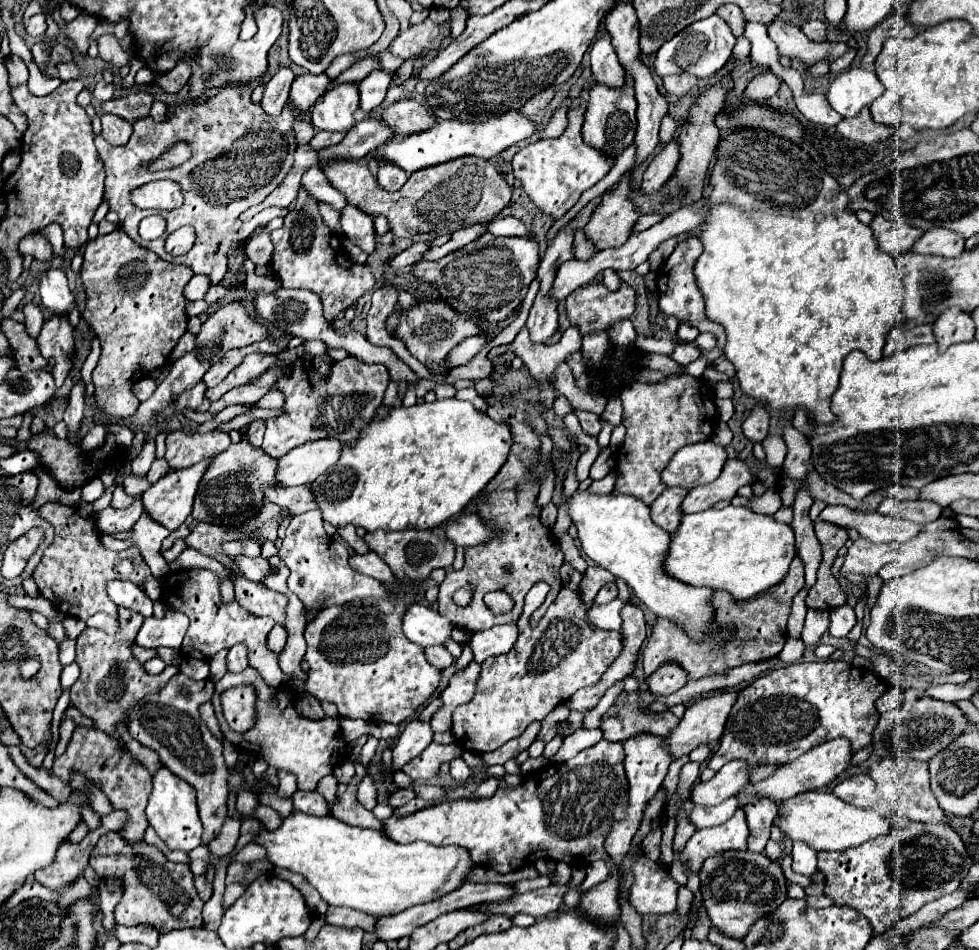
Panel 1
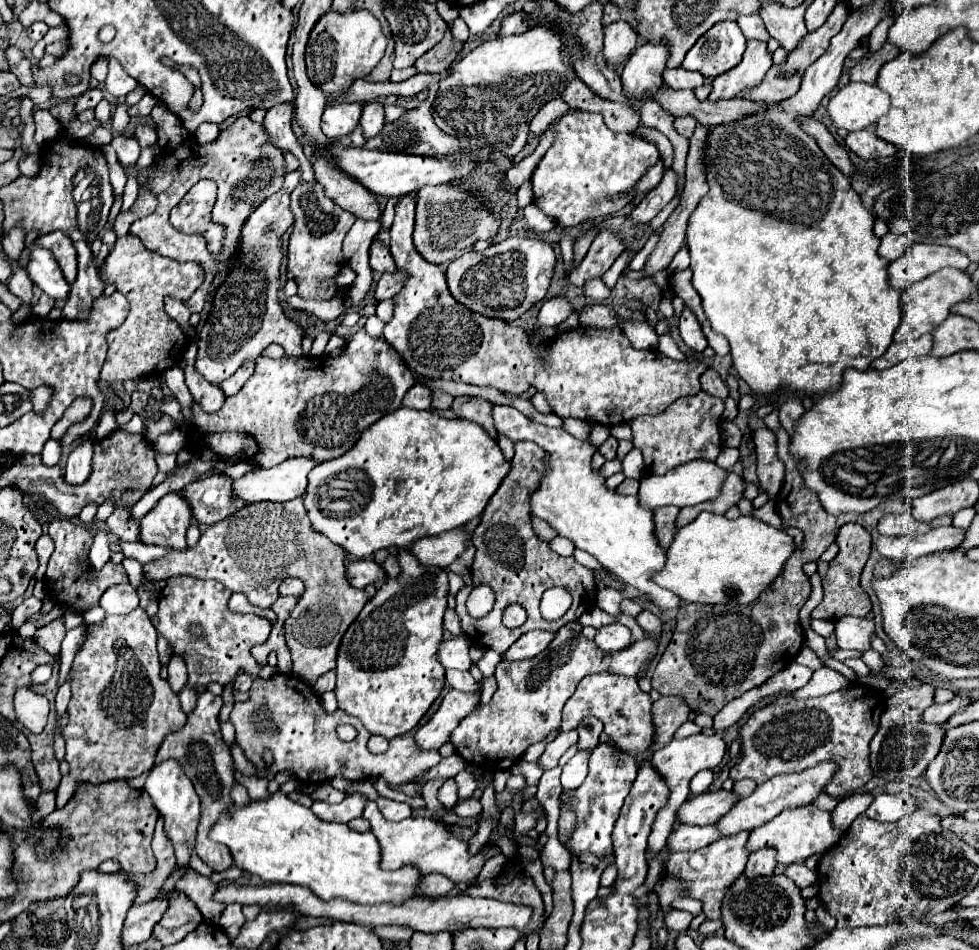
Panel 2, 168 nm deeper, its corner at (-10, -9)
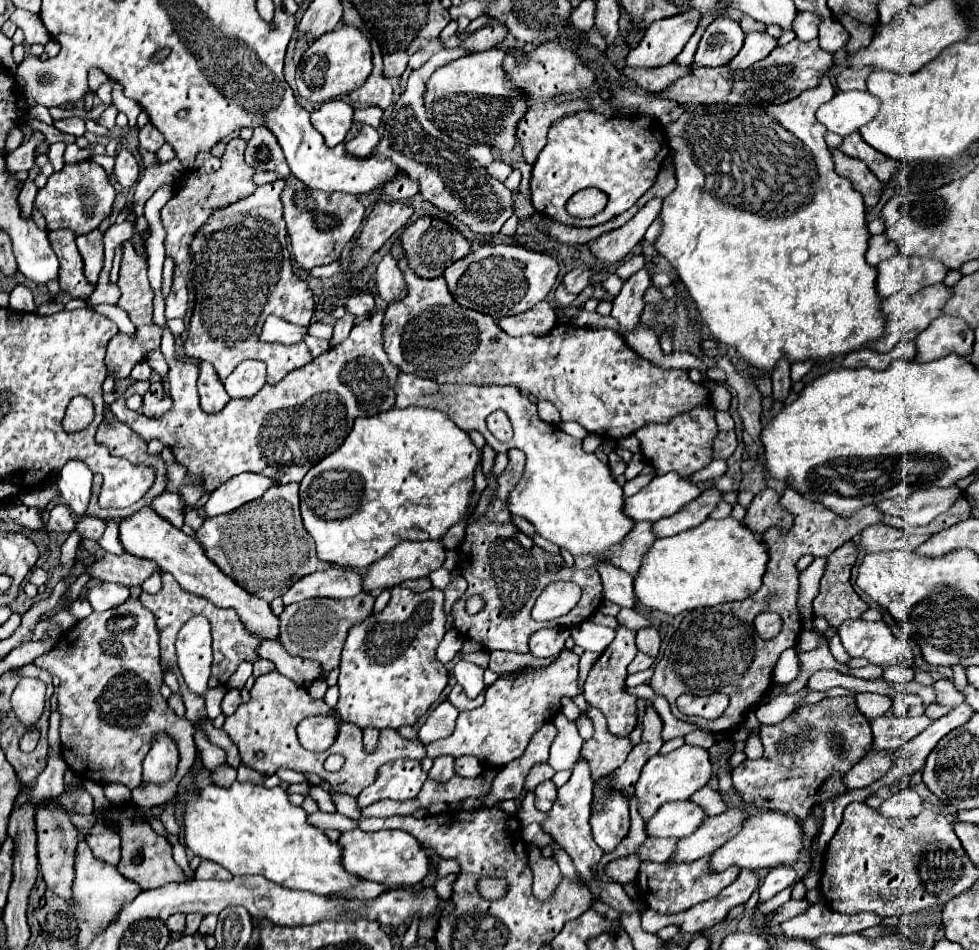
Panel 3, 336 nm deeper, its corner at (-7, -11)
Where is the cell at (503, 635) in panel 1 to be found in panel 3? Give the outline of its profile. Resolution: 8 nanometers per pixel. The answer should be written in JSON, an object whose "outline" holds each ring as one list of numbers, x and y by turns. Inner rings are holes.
{"outline":[[552,627,540,629,530,637,530,653,534,657,554,657,564,649,564,641,570,637,570,629]]}

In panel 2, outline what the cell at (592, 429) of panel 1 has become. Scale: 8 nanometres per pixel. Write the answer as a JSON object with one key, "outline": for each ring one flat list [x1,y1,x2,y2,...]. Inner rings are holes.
{"outline":[[609,437,601,447,599,447,599,453,609,461,609,459,615,459,617,457,617,439,615,437]]}

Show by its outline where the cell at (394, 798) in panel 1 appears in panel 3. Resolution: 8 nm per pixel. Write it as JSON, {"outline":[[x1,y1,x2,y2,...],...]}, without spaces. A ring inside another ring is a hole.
{"outline":[[438,757,438,759,434,761,434,767,432,767,430,773,428,773,428,779,438,781,438,783,444,783,444,781,452,779,454,775,456,775,454,759,452,759,452,757]]}

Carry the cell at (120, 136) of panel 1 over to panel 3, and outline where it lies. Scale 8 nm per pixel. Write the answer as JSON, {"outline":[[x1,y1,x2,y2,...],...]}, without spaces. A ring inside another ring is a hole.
{"outline":[[120,149,118,155,116,155,114,175,116,175,116,181,118,181,122,187,130,187,130,185,134,185,136,179,138,179,138,175,140,175,138,159,136,159,130,151]]}

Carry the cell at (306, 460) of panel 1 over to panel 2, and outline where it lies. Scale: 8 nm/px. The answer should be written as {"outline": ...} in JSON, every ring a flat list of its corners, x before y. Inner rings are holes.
{"outline":[[311,457,287,459,271,469,255,469,233,481,233,499,255,501,291,501,305,495,307,475,315,467]]}

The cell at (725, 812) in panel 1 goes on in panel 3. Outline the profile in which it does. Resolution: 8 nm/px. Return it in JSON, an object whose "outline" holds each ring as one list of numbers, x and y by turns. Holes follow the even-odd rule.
{"outline":[[648,837,644,841,644,845,640,845,636,849,636,853,640,855,640,859,648,859,648,861,656,861,656,863,666,863,672,859,674,851,676,851,676,837]]}

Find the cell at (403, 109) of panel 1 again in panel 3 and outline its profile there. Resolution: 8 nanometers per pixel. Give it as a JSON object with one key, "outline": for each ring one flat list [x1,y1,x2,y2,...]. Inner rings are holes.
{"outline":[[366,107,366,109,356,109,354,111,354,121,360,121,360,123,368,123,372,127,380,127,380,121,382,121,382,109,380,107]]}

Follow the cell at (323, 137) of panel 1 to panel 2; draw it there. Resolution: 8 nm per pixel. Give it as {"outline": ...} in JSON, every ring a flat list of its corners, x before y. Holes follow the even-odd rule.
{"outline":[[357,127,351,135,347,135,347,137,341,137,339,139,339,143,343,145,343,147,361,147,363,143,365,143,365,137,363,137,363,131]]}

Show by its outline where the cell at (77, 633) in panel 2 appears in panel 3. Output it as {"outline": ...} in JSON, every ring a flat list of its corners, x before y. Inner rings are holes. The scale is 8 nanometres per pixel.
{"outline":[[54,709,50,715,50,729,48,729,48,743,50,743,48,765,38,775,36,787,26,787,26,799,30,799,32,803,38,803,40,799,54,799,64,791,64,773,68,771,68,765,60,755,58,729,60,729,60,713,58,709]]}

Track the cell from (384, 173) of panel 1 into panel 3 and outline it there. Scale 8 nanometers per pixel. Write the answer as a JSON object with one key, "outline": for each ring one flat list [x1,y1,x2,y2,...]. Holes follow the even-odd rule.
{"outline":[[400,239,392,245,392,255,404,275,406,297,390,301,384,315,384,349,388,359,402,371,416,377,434,379,438,383,474,383,474,385,514,385,522,393,530,393,540,401,550,401,558,407,562,421,576,421,590,433,602,439,622,439,632,435,636,429,648,423,668,423,674,415,690,411,692,407,708,403,708,389,702,383,688,379,688,371,682,369,662,369,652,361,636,355,618,331,610,329,584,329,570,323,556,325,548,335,534,337,510,337,498,323,472,309,460,307,442,277,422,279,410,267,404,257]]}

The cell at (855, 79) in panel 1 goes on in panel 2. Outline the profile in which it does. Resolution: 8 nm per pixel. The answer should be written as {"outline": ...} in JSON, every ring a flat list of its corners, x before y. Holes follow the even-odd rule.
{"outline":[[847,83,827,105,833,125,847,131,859,131,883,117,889,109,889,97,877,85]]}

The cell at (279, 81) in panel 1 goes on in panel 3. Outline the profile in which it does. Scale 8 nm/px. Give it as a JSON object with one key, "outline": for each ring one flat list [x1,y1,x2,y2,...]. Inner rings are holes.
{"outline":[[256,127,246,147,246,159,256,171,276,171,282,179,292,177,276,135,268,127]]}

